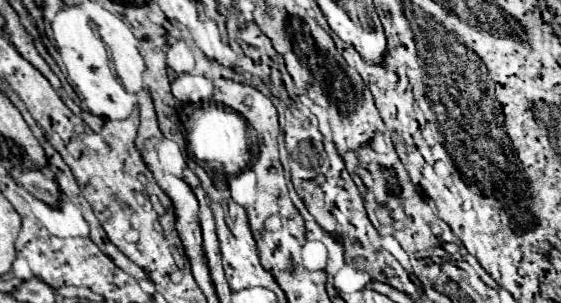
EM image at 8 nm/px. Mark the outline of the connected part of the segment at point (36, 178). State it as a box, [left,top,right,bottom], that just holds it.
[19,170,59,208]

